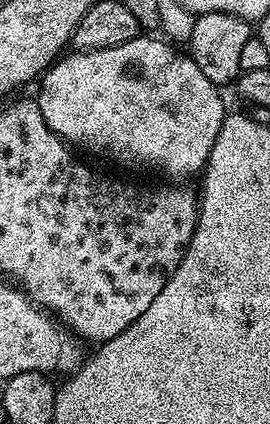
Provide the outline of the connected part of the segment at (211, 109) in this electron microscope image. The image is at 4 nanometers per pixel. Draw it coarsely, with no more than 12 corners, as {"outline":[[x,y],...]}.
{"outline":[[173,44],[70,51],[36,100],[71,146],[205,170],[228,108]]}

